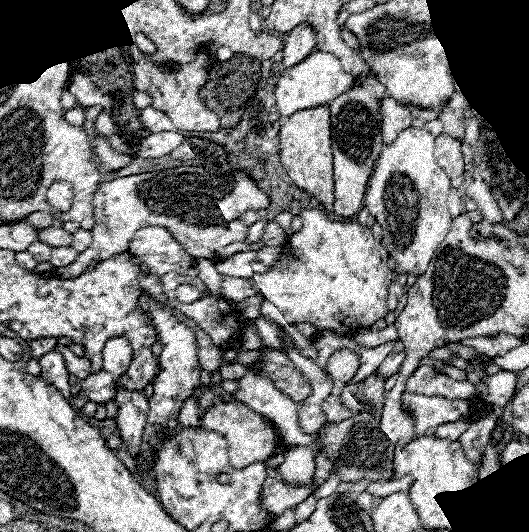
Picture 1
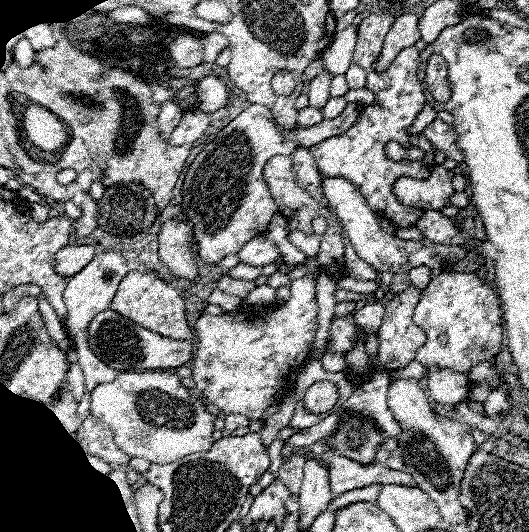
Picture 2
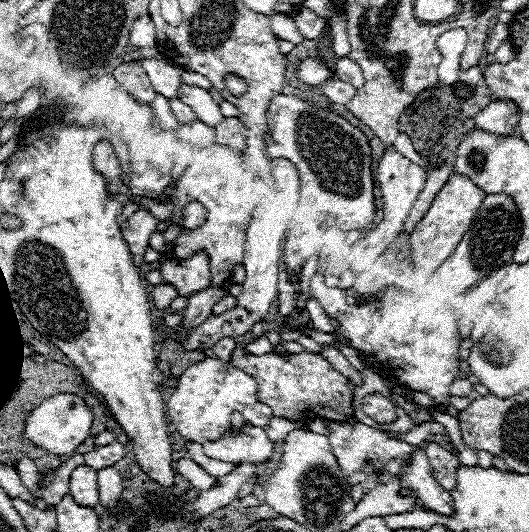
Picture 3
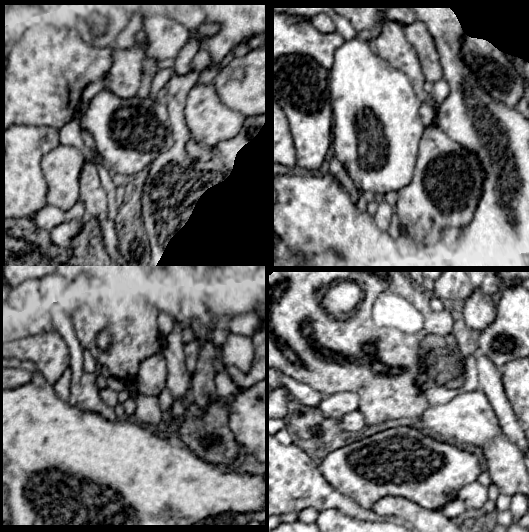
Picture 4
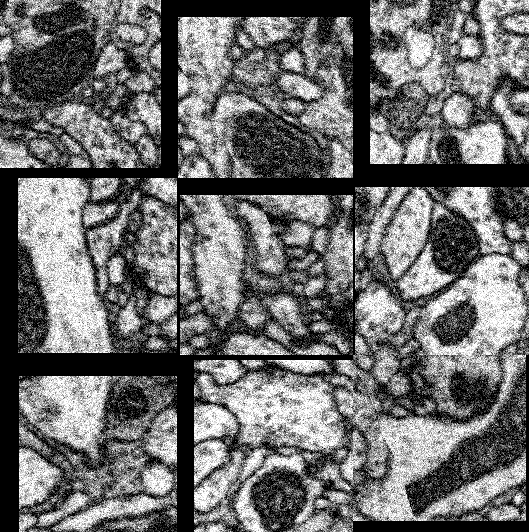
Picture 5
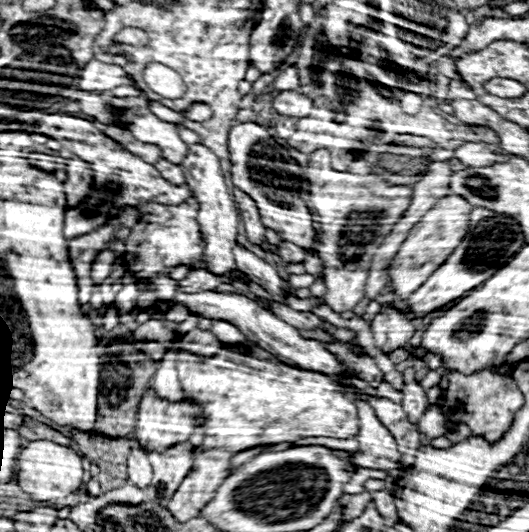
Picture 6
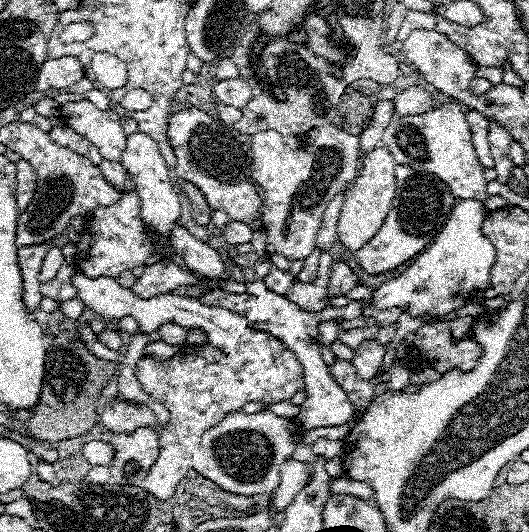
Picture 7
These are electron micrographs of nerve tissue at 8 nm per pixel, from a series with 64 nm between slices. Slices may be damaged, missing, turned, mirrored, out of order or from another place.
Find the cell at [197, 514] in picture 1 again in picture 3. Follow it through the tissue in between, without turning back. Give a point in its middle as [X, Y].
[206, 394]

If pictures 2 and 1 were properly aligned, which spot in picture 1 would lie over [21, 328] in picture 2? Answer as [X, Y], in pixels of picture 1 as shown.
[382, 27]

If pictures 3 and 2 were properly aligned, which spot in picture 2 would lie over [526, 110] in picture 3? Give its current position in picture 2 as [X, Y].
[50, 271]

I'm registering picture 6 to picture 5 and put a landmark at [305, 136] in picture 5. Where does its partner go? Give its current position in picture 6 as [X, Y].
[296, 156]

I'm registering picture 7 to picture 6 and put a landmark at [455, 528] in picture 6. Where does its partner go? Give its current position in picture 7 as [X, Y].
[421, 472]

